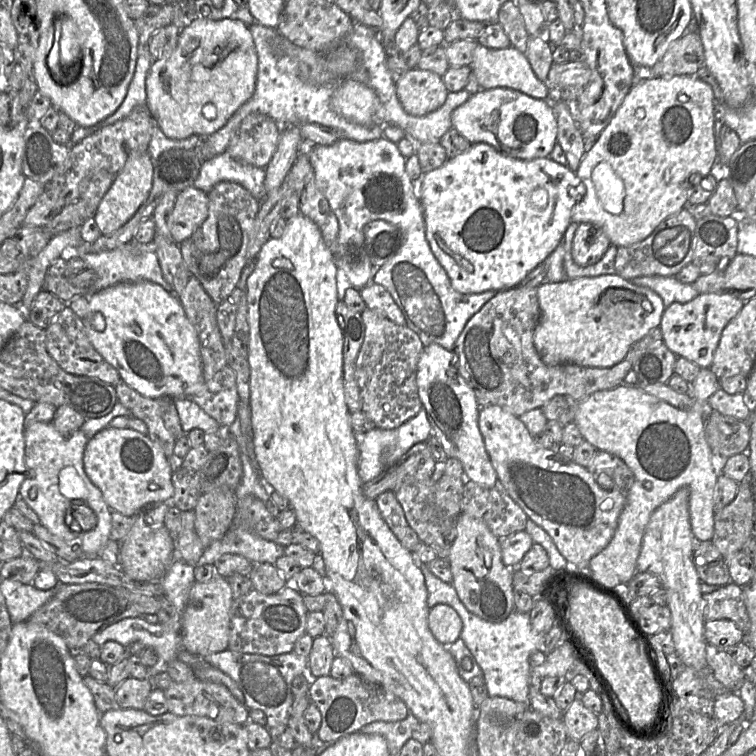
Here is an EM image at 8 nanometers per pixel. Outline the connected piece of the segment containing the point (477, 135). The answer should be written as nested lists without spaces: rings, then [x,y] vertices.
[[[509,88],[480,90],[451,114],[452,128],[471,144],[486,143],[501,154],[532,160],[549,157],[557,143],[557,121],[552,105]]]

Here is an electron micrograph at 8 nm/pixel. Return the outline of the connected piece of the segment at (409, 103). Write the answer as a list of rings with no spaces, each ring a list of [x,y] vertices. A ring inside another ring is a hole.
[[[417,68],[396,76],[396,93],[406,113],[424,116],[443,105],[448,91],[441,76]]]

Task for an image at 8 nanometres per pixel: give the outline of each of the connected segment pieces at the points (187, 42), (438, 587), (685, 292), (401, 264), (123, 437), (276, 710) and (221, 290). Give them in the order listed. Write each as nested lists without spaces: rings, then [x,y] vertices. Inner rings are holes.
[[[197,12],[196,18],[188,22],[188,24],[180,30],[177,47],[174,52],[168,58],[154,60],[152,62],[146,77],[146,108],[152,115],[155,123],[170,139],[184,139],[191,135],[198,135],[202,138],[207,137],[222,128],[231,116],[252,97],[256,86],[257,63],[257,54],[248,25],[244,24],[241,20],[230,18],[213,21],[202,17],[200,12]]]
[[[417,559],[428,592],[427,604],[431,608],[437,604],[451,606],[462,620],[460,639],[464,641],[482,670],[490,697],[504,697],[516,702],[529,703],[530,655],[542,649],[542,639],[532,628],[529,613],[514,611],[504,621],[492,623],[469,611],[460,600],[452,583],[436,577],[427,566]]]
[[[642,276],[630,281],[634,285],[647,287],[657,293],[666,308],[674,302],[687,303],[699,294],[693,285],[681,283],[675,277]]]
[[[382,137],[368,142],[357,142],[345,138],[332,145],[314,145],[310,151],[310,162],[317,187],[322,191],[338,220],[337,252],[335,264],[347,276],[350,288],[362,289],[372,282],[382,285],[392,296],[403,313],[406,326],[421,339],[424,347],[438,344],[454,351],[455,343],[469,319],[476,314],[499,291],[462,294],[450,283],[445,269],[432,253],[425,235],[423,209],[417,198],[417,185],[412,183],[405,171],[405,161],[396,143]],[[374,220],[384,220],[398,226],[404,234],[404,242],[397,254],[382,266],[374,266],[365,248],[364,226]]]
[[[107,426],[89,438],[83,453],[83,467],[90,481],[101,490],[111,511],[133,517],[147,504],[171,505],[172,466],[158,445],[134,429]]]
[[[226,649],[202,658],[207,663],[227,674],[239,686],[242,693],[242,703],[249,710],[261,710],[264,712],[267,717],[267,724],[265,725],[267,729],[277,727],[278,725],[287,725],[294,701],[292,683],[297,676],[304,674],[308,670],[308,657],[298,655],[293,651],[274,656],[265,656],[260,654],[238,653]]]
[[[231,181],[219,182],[207,195],[207,218],[179,247],[187,270],[200,282],[210,298],[219,304],[237,288],[241,272],[247,265],[247,245],[259,200]]]

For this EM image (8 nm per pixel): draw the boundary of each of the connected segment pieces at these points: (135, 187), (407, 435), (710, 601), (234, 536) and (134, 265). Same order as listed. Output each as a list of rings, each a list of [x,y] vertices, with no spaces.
[[[148,152],[131,155],[102,198],[93,219],[102,235],[111,234],[124,226],[148,199],[153,186],[154,160]]]
[[[423,407],[414,417],[396,429],[374,428],[369,432],[354,432],[359,451],[358,475],[361,481],[365,483],[379,476],[396,464],[413,445],[426,442],[430,434],[432,434],[431,424]]]
[[[730,582],[713,592],[704,593],[701,599],[701,612],[705,621],[719,619],[728,619],[733,621],[738,628],[745,633],[746,638],[746,632],[749,629],[750,620],[744,604],[742,587],[739,585]]]
[[[230,527],[225,536],[208,546],[198,564],[214,564],[225,554],[237,554],[255,563],[275,564],[283,555],[284,547],[275,541],[263,539],[256,534]]]
[[[131,241],[115,249],[103,252],[84,253],[80,255],[86,268],[94,271],[95,280],[90,287],[90,292],[97,292],[120,283],[134,283],[150,281],[162,286],[167,292],[172,293],[172,288],[165,279],[159,264],[153,243],[143,244]]]

